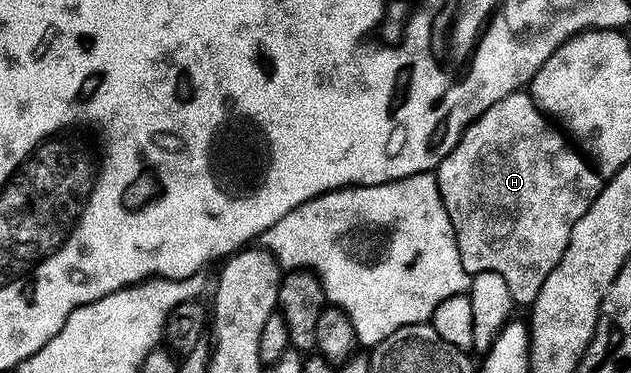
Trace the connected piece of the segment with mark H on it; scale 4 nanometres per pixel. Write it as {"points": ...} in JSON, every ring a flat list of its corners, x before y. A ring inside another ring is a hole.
{"points":[[528,92,498,100,498,104,469,122,458,144,454,144,434,173,440,199,454,228,462,268,470,275,498,273,506,280,516,304,530,304,536,299,542,284,546,284,546,276,562,260,574,224,586,216,586,208,594,204,602,185,587,157,532,103]]}

